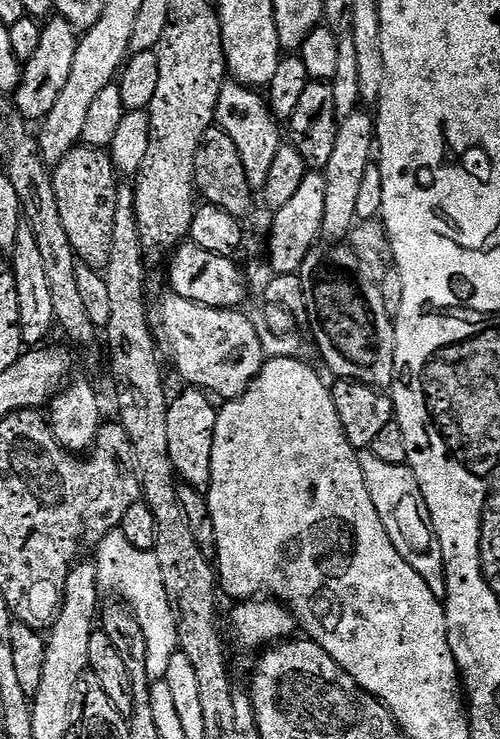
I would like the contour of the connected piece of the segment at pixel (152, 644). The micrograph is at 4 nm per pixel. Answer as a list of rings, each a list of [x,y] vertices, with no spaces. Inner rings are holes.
[[[119,530],[106,534],[95,545],[94,563],[98,570],[98,582],[101,593],[110,595],[117,601],[128,605],[138,618],[138,626],[142,626],[142,634],[146,634],[146,670],[149,681],[163,680],[170,658],[178,651],[178,630],[174,622],[174,614],[170,602],[166,598],[166,586],[162,586],[162,566],[158,566],[155,552],[138,550],[133,546],[126,534]]]

